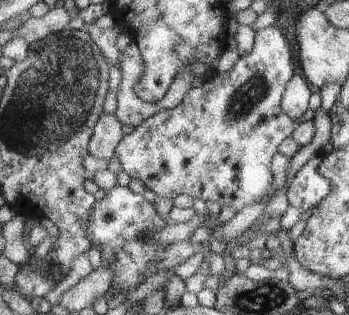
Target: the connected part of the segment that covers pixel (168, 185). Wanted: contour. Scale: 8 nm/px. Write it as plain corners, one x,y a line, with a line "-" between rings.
274,26
259,30
256,32
256,42
251,53
240,56
238,62
230,70
226,72
215,71
203,80
200,87
191,88
188,96
175,109
160,111
134,128
117,146
116,159
130,177
143,181
145,186
157,196
172,200
186,193
192,198
201,199
203,202
215,201
215,203
219,203
220,207
232,207
236,213
239,213
244,207
250,206
255,202
260,202
263,198
270,195
270,189
274,182
274,173
272,172
273,158
279,151
279,145
296,131
297,124
282,108
287,84
293,79
294,75
295,57
293,57
293,49
291,49
287,37
283,35
283,31

